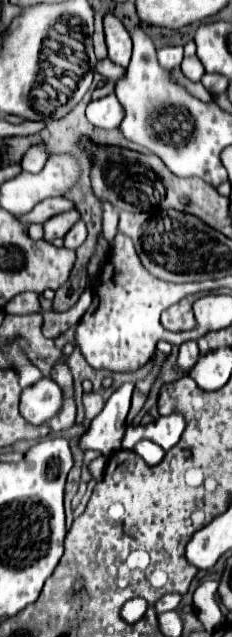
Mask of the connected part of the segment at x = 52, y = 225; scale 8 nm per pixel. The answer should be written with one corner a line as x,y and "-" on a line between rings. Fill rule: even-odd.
68,210
68,212
62,212
58,216
52,216
44,224
44,240
50,242
54,238
64,238
66,232
72,228
72,224
76,224
76,220
80,220
78,210

